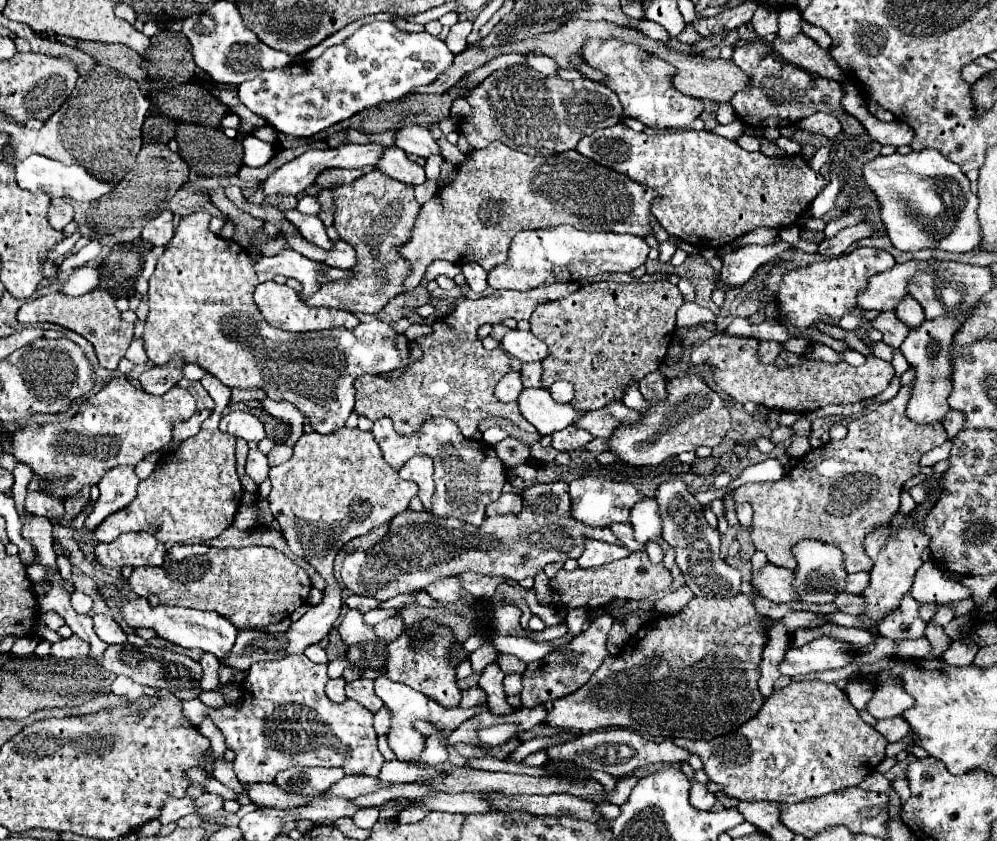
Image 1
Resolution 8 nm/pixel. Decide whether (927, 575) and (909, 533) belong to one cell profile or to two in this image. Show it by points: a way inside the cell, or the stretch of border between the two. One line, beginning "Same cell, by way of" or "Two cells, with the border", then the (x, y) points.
Two cells, with the border (910, 592), (911, 587), (913, 586), (915, 575), (917, 574), (919, 567), (921, 567), (921, 565), (924, 563)

